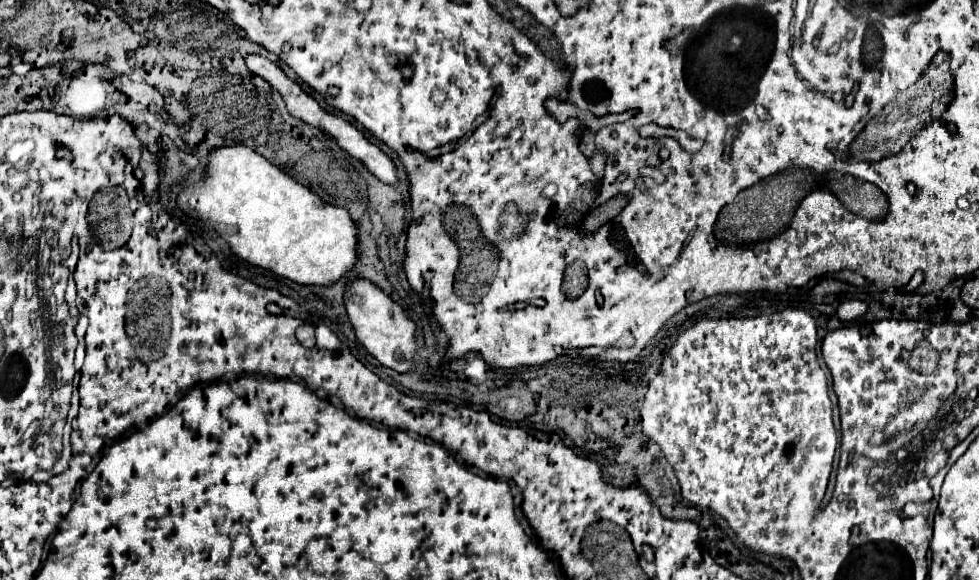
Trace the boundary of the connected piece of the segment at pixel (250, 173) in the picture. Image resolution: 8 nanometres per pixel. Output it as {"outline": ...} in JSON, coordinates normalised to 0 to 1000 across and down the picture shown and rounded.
{"outline":[[[218,253],[209,305],[181,336],[183,360],[199,360],[248,450],[307,491],[336,491],[363,457],[365,391],[354,360],[332,350],[258,257]]]}

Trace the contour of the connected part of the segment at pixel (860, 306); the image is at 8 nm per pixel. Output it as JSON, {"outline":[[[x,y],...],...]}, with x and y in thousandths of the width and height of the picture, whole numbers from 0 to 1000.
{"outline":[[[861,519],[855,533],[855,547],[859,553],[873,553],[877,547],[882,547],[886,536],[886,522],[884,519]]]}

